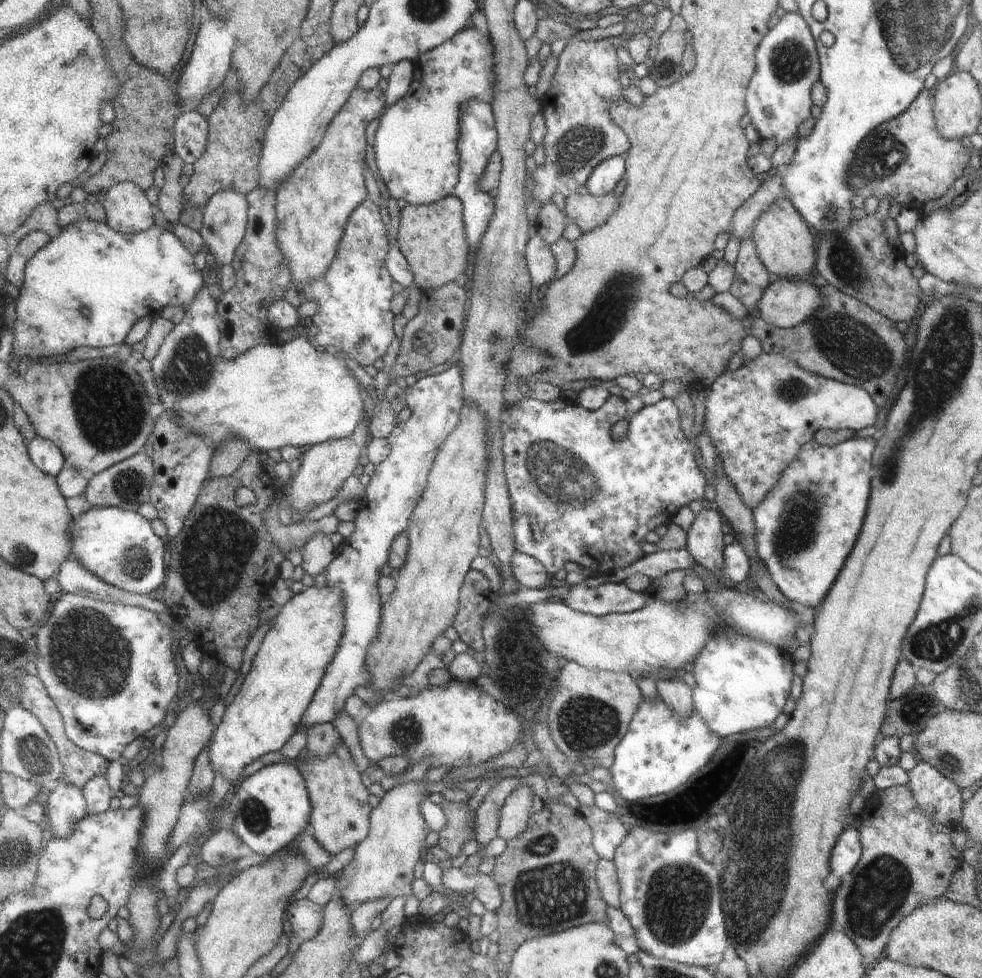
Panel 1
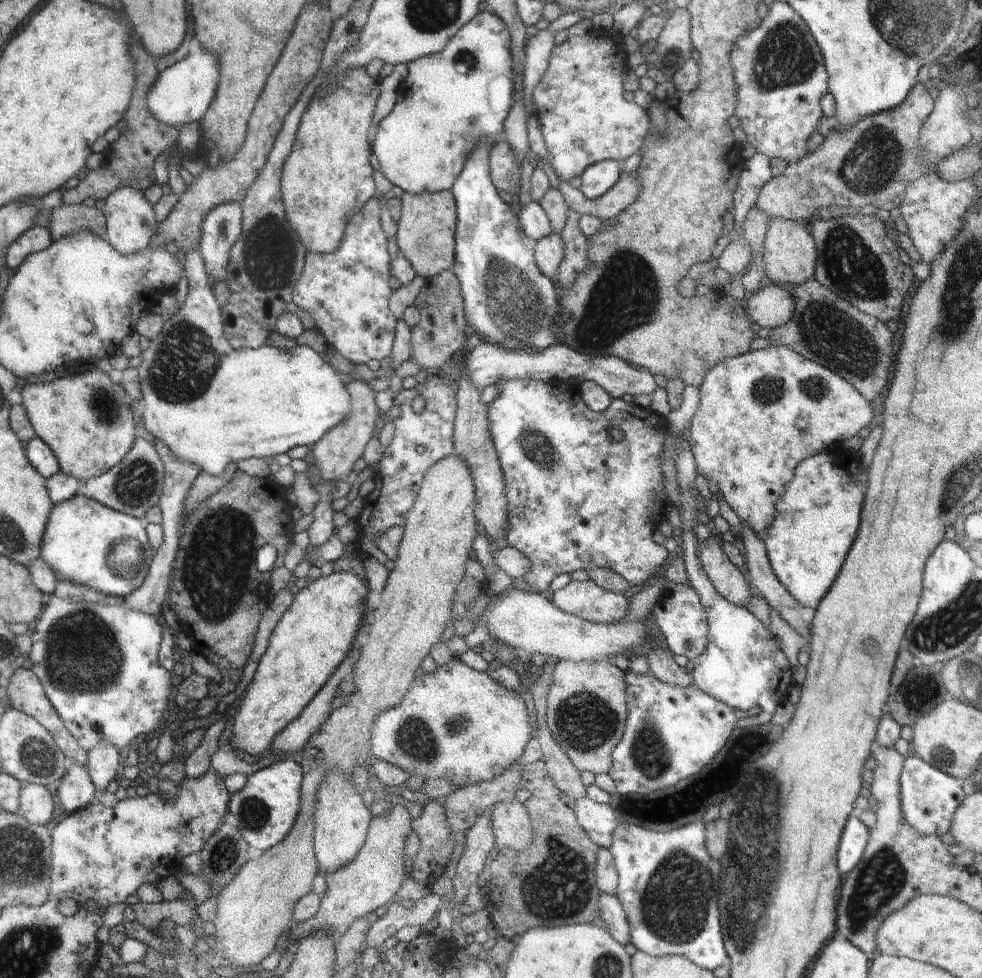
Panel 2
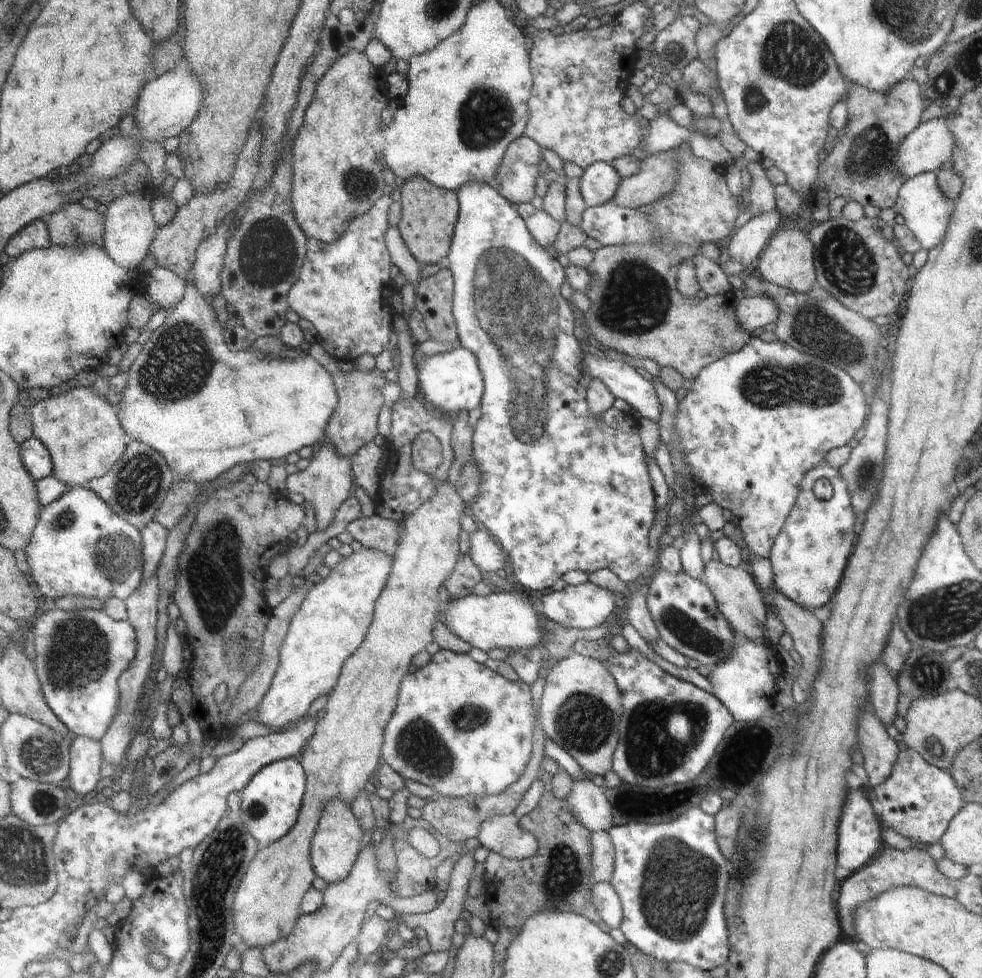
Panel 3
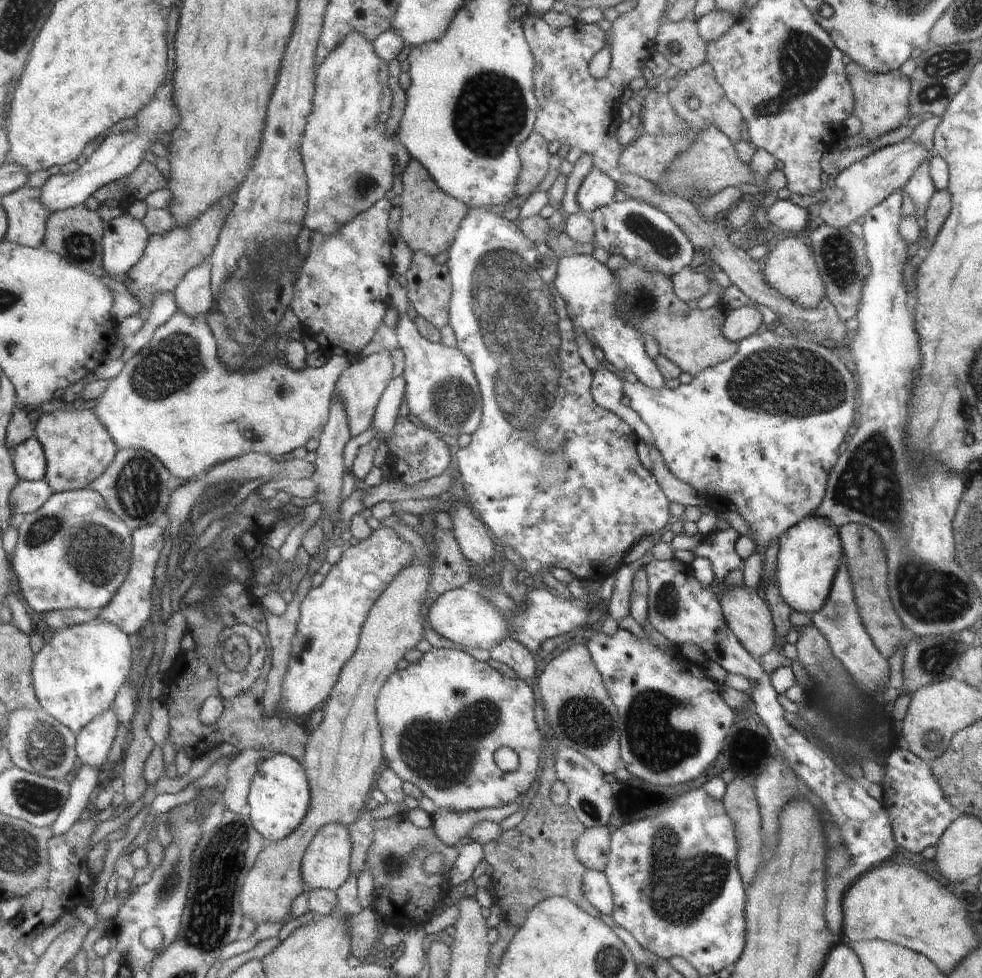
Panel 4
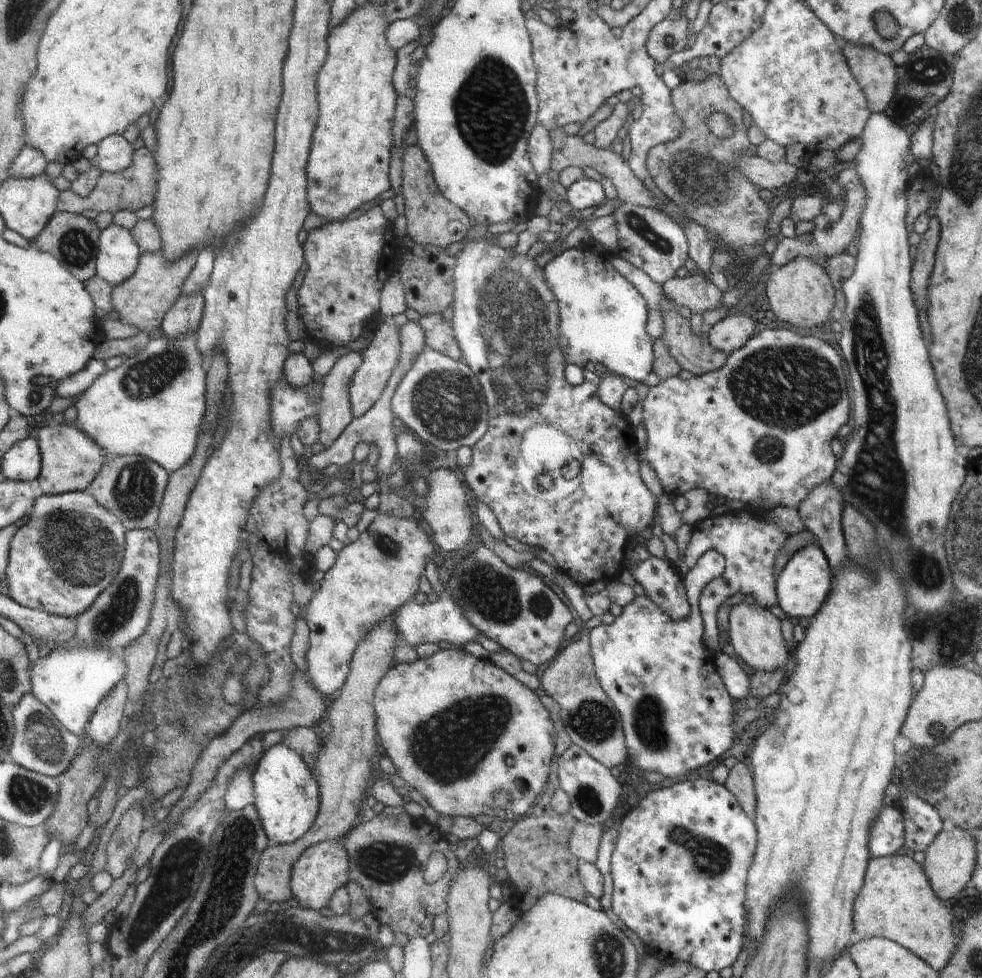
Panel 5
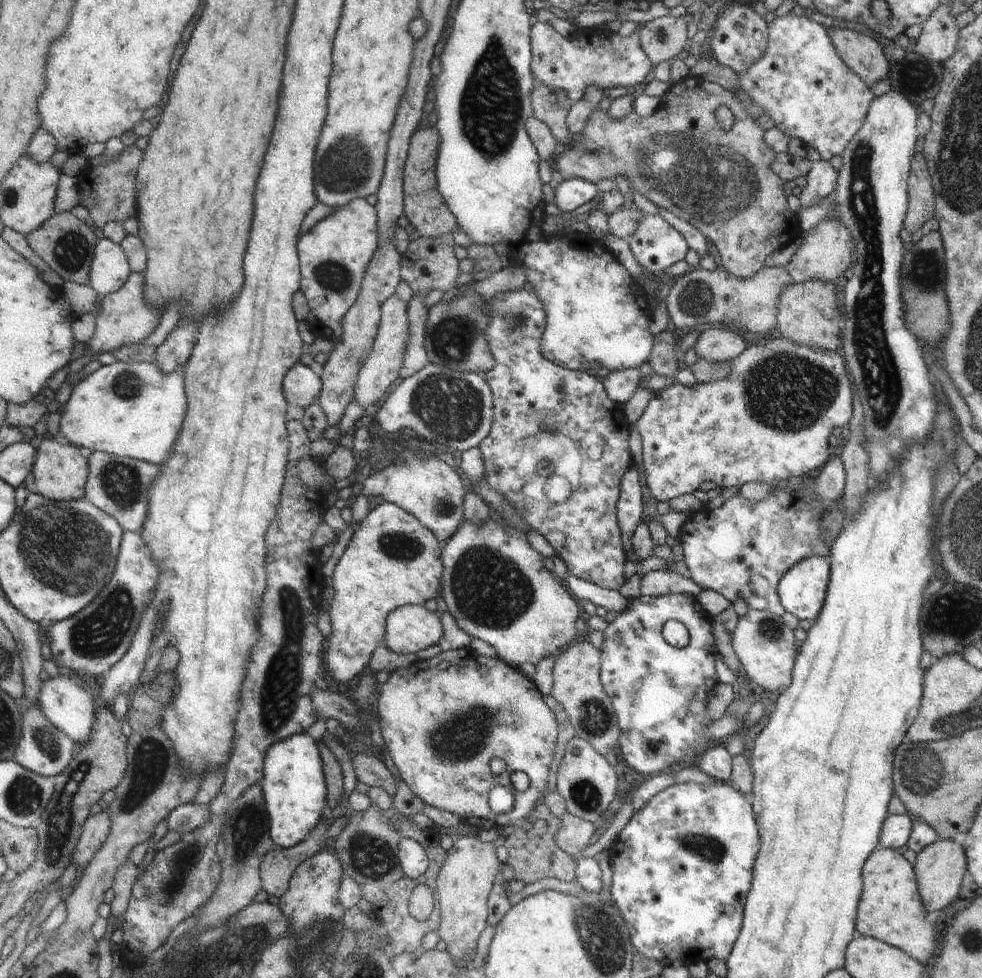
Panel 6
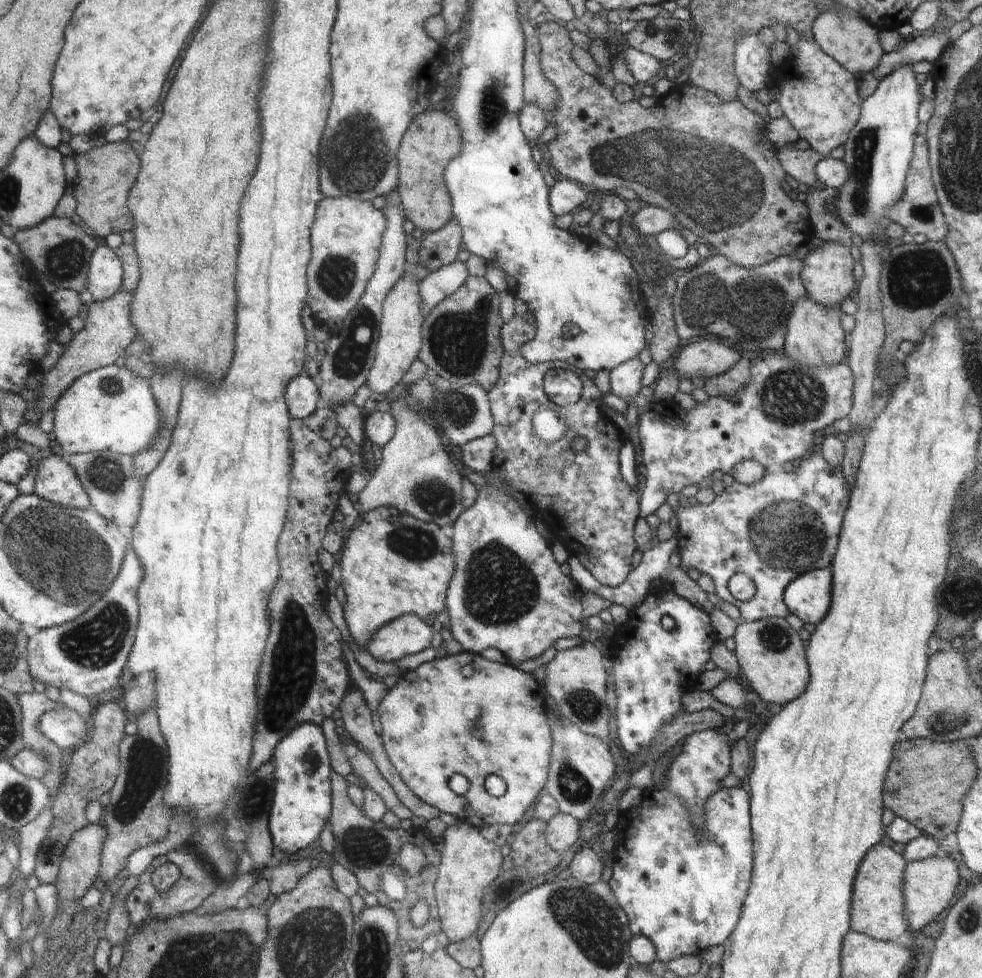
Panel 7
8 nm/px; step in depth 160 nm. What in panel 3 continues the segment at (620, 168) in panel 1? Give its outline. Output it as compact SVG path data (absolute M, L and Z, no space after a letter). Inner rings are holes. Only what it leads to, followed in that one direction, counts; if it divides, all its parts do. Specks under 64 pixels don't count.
M596 161L583 170L581 195L587 207L597 207L615 198L622 179L611 163Z

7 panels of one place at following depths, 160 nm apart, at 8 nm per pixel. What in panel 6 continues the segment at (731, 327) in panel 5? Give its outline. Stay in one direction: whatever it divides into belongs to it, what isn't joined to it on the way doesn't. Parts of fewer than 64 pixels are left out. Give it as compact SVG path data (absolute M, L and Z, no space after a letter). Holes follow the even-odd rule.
M727 327L706 328L695 342L695 352L710 362L734 361L748 350L748 342L744 341L743 335L743 332Z

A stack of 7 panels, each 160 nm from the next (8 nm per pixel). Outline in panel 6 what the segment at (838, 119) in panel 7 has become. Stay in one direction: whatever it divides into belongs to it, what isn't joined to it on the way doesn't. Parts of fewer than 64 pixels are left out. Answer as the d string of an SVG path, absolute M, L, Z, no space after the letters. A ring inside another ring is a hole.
M798 8L787 16L775 16L769 23L766 52L745 73L737 74L738 88L749 94L770 115L776 127L789 137L798 138L805 146L816 148L821 160L829 162L832 157L841 156L848 142L860 130L870 103L876 97L871 87L836 54L824 25L806 18Z

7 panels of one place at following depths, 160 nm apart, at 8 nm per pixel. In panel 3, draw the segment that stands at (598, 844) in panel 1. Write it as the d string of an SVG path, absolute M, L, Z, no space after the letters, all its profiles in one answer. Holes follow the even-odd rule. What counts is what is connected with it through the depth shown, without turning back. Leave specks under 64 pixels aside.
M588 776L574 782L567 796L571 810L580 823L591 832L607 831L612 826L612 812L604 792L588 780Z

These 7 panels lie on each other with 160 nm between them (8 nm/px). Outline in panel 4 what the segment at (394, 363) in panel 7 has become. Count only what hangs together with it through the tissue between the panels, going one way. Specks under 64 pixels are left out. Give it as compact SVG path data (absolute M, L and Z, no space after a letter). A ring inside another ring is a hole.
M382 350L378 354L372 354L364 358L352 359L350 366L344 370L336 386L336 398L344 402L344 410L348 418L348 428L351 437L356 437L370 428L374 406L378 406L382 392L392 380L392 356L388 350Z

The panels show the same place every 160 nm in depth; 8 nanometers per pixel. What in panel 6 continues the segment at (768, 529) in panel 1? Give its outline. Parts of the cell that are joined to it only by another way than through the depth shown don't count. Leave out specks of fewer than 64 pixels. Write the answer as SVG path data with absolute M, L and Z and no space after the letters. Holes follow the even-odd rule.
M808 557L779 582L779 599L799 620L816 620L826 602L831 565L826 558Z

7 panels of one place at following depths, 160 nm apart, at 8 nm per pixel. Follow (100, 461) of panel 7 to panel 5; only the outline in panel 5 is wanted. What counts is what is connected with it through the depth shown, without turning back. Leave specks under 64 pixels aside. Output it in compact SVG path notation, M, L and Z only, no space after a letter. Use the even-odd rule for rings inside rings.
M107 453L99 477L92 483L92 493L101 505L108 507L132 529L153 529L159 525L163 502L171 482L171 474L159 462L144 455Z

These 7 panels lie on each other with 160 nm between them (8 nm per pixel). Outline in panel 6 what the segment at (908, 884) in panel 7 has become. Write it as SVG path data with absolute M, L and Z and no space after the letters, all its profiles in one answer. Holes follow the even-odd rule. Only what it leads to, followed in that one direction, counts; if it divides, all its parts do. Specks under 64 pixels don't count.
M942 838L917 853L915 879L919 884L919 895L923 901L923 907L928 913L931 913L932 910L942 910L958 896L960 880L966 870L966 857L962 844Z

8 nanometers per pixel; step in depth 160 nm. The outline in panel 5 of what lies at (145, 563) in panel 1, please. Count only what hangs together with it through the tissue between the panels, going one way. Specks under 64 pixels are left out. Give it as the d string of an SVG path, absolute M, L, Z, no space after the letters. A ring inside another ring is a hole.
M90 491L43 494L37 498L30 520L17 530L11 542L6 571L9 595L25 607L76 619L95 605L123 569L128 531L122 520L108 507L101 505Z

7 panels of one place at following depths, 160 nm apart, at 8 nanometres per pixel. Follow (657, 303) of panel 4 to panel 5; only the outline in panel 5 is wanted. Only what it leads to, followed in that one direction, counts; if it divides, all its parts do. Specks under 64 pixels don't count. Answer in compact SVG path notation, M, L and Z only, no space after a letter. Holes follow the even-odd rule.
M664 296L661 305L665 324L661 339L684 370L700 376L727 364L727 354L708 342L707 329L695 336L690 330L689 319L680 315L675 303Z

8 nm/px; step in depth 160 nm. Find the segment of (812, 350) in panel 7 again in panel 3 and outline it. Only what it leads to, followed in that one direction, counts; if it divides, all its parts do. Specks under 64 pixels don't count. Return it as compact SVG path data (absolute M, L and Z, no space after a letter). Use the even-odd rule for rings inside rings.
M791 222L770 238L763 251L756 259L755 270L760 278L778 286L799 293L810 293L814 284L814 265L812 264L812 241L808 240L802 232L798 232L798 223Z

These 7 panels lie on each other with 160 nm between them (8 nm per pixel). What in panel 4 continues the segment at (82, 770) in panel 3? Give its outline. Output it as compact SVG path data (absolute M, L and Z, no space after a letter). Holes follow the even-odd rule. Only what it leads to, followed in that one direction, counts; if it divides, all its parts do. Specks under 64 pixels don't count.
M112 708L82 730L77 736L77 751L83 765L101 769L108 766L108 754L118 738L120 723L118 712Z

